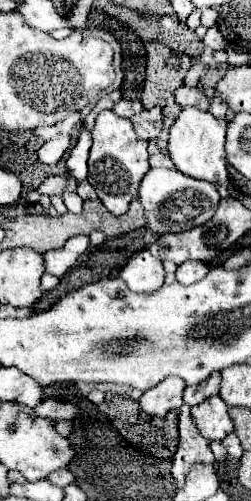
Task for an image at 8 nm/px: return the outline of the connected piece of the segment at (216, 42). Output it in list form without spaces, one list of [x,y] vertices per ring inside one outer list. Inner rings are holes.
[[[210,28],[210,30],[206,32],[206,36],[204,36],[204,44],[210,46],[210,48],[214,48],[214,50],[226,48],[226,40],[222,38],[222,34],[220,34],[218,28]]]

